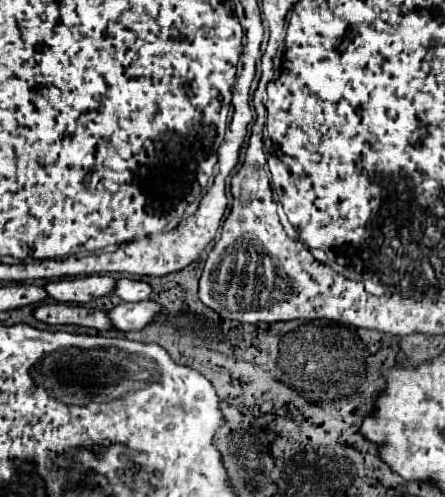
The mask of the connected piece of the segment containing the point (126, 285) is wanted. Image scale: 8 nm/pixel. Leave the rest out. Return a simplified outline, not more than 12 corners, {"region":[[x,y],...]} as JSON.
{"region":[[118,279],[114,293],[122,301],[148,299],[152,289],[140,279]]}

